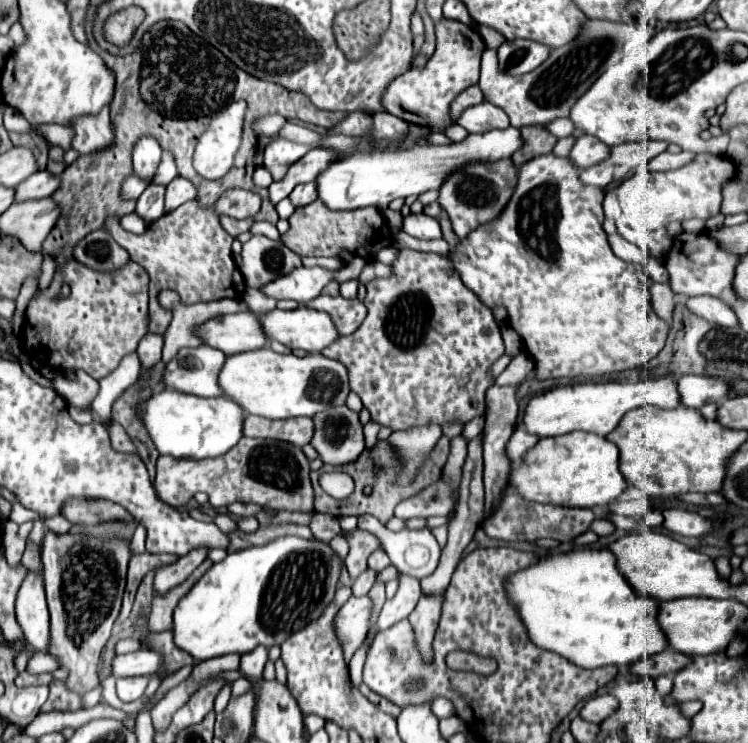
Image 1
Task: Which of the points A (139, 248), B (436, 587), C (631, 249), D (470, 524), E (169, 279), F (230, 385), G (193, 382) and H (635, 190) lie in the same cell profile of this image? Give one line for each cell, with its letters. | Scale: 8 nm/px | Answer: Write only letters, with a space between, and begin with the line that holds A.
A E
B D
C H
F
G

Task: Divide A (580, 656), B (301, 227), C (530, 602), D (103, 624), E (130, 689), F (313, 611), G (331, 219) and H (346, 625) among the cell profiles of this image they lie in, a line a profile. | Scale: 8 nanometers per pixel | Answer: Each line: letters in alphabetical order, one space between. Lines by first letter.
A C
B G
D
E
F
H

